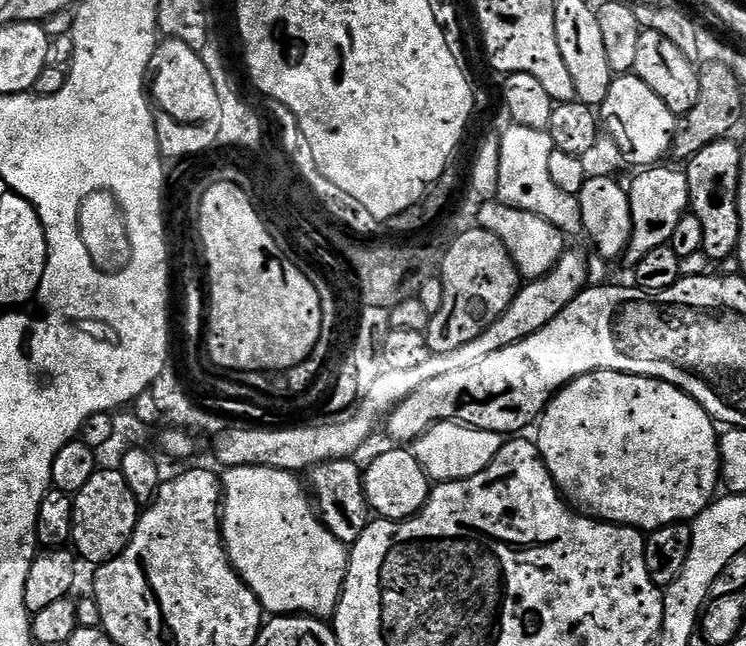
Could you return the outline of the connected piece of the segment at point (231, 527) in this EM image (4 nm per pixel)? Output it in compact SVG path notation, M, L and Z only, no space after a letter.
M242 466L227 469L222 476L224 546L232 567L248 583L249 590L260 599L260 607L265 613L328 618L333 615L336 603L340 601L340 592L344 589L349 549L324 527L300 480L299 475L277 468Z

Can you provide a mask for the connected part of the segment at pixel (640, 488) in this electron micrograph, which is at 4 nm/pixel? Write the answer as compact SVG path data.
M591 372L585 376L579 376L576 380L571 380L565 388L561 388L553 396L538 421L540 433L534 436L534 443L556 487L577 509L583 510L587 515L602 520L606 524L622 524L626 528L639 528L641 532L647 534L662 526L695 521L704 512L709 511L711 504L708 503L711 502L712 495L716 492L716 484L718 488L722 480L720 436L715 427L717 428L717 425L708 411L697 400L690 398L681 388L675 388L673 384L651 380L649 376L631 376L629 372Z

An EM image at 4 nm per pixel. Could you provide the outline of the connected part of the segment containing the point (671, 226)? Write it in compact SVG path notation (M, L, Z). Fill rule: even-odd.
M649 166L637 171L632 184L627 185L632 211L632 237L626 253L629 265L635 266L639 260L646 258L646 254L650 254L650 250L658 250L658 246L669 243L678 222L682 222L689 211L692 194L687 171L664 167Z

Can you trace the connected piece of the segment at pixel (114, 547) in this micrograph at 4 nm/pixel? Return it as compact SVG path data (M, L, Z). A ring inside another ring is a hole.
M101 467L72 496L72 539L71 547L81 561L99 566L118 558L130 542L137 522L140 521L142 506L134 498L126 478L115 467Z

